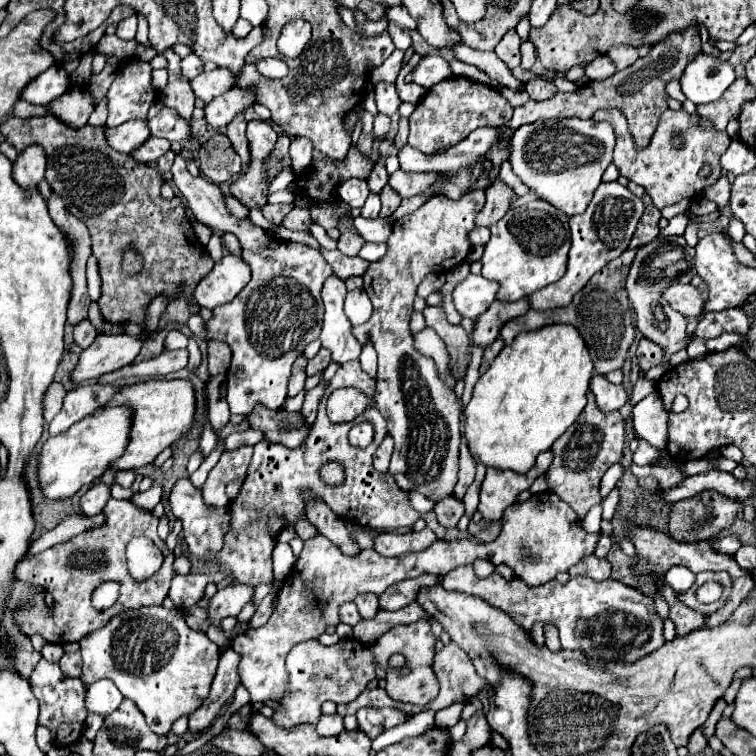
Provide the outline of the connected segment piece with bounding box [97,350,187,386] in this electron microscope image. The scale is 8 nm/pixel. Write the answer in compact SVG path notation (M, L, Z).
M165 350L157 358L139 362L139 364L129 364L127 368L119 368L119 372L111 372L107 376L99 376L97 384L99 386L111 386L117 380L127 380L127 378L151 378L151 376L165 376L169 372L177 372L187 366L187 350Z

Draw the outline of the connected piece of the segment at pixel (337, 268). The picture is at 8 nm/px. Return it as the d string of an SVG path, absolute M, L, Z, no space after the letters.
M319 248L321 256L325 256L327 264L331 264L333 268L333 274L339 276L339 278L349 278L349 276L361 276L365 272L365 268L369 266L367 260L355 256L343 256L339 250L325 250L325 248Z

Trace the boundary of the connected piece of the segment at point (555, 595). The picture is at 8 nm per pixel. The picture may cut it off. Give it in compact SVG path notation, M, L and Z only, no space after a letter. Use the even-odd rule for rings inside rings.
M459 566L443 576L441 586L479 596L491 606L503 608L527 634L531 634L535 622L541 622L543 626L553 624L559 630L563 648L581 650L585 656L597 660L635 662L667 642L663 636L663 620L657 616L653 600L637 588L611 578L595 582L591 578L575 576L567 584L551 580L533 588L519 578L505 580L497 572L487 578L477 578L473 566Z

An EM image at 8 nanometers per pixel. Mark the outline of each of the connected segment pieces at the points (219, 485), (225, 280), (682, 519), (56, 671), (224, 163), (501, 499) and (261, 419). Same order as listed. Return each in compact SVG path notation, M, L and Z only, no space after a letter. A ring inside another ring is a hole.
M243 446L231 452L223 452L215 468L209 472L201 492L207 505L218 507L226 506L230 502L225 493L225 487L231 480L239 480L245 476L247 466L251 462L253 446Z
M225 254L219 262L215 262L213 270L197 284L193 298L199 306L211 310L233 300L249 282L249 276L249 266L241 258Z
M705 490L693 498L675 502L669 516L669 536L679 542L707 540L719 530L731 526L741 504L735 500Z
M41 658L35 666L33 674L29 676L29 684L41 706L39 724L43 724L51 730L51 736L59 746L69 746L69 744L77 742L83 734L83 724L87 718L87 708L85 708L87 686L83 684L83 680L64 676L59 663L53 664Z
M225 134L211 136L199 148L199 168L201 174L215 182L231 182L241 172L241 160Z
M541 452L537 456L535 468L531 472L519 474L519 472L495 472L495 468L487 468L483 486L481 486L481 502L479 502L479 512L487 522L499 520L501 514L505 512L507 506L511 506L517 498L519 492L527 490L531 482L537 476L543 476L553 460L553 452Z
M257 404L251 410L247 422L249 428L263 430L267 442L283 444L287 448L299 448L307 440L311 430L307 420L303 420L301 412L287 412L285 408L271 410L263 408L263 404Z

